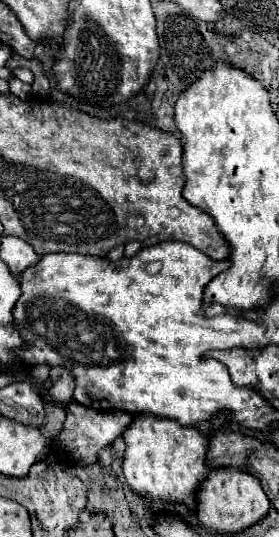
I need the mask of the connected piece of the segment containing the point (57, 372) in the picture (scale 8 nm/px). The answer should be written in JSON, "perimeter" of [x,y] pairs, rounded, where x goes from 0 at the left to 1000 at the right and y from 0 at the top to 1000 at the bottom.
{"perimeter":[[[186,683],[179,691],[179,706],[194,709],[194,717],[172,724],[179,736],[215,747],[222,754],[258,747],[258,728],[265,728],[265,702],[258,695],[244,695],[244,687],[215,687],[215,683]]]}

